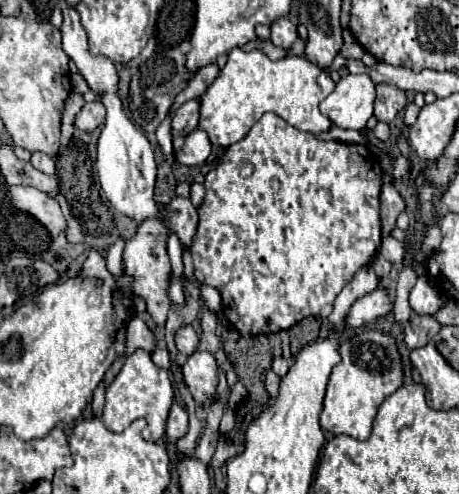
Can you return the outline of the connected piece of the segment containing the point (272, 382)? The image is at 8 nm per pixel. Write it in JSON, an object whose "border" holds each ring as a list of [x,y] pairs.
{"border":[[[269,369],[269,371],[267,371],[267,377],[265,377],[265,387],[267,387],[269,395],[271,395],[271,403],[275,401],[277,393],[279,393],[279,383],[281,383],[281,379],[273,373],[273,369]]]}

